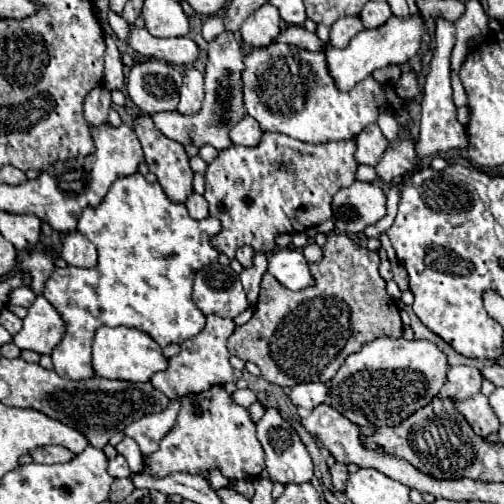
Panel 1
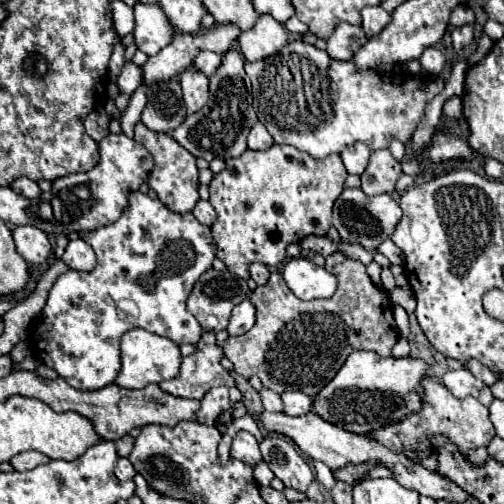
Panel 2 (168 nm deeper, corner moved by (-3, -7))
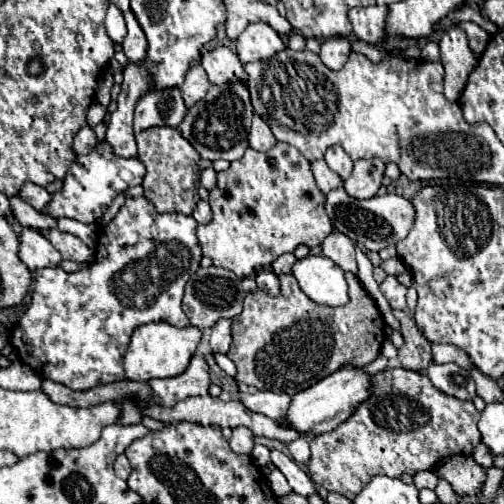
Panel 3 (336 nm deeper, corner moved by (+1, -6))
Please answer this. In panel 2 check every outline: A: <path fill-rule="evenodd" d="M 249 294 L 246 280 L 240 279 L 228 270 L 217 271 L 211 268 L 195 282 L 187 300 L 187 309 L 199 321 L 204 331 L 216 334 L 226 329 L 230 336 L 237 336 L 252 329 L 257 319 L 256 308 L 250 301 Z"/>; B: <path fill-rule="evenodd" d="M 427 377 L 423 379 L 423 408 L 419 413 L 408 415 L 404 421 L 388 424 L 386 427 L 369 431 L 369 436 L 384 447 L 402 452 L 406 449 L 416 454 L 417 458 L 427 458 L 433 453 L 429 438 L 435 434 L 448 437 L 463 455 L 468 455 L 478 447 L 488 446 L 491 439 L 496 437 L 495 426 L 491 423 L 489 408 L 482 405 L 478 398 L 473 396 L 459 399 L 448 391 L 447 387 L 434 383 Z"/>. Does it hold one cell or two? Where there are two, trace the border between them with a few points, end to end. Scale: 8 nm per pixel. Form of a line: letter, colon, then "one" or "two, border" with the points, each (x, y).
A: two, border (248, 295), (232, 310), (226, 328)
B: one

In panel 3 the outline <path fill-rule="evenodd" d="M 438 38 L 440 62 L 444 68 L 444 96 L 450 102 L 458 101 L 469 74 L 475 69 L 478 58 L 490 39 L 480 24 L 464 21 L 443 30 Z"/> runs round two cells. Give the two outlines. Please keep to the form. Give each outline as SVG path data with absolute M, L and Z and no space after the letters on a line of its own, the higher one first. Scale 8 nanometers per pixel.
M464 21L456 26L459 26L459 28L465 31L469 48L471 48L472 52L475 53L475 56L477 58L482 56L482 53L484 52L485 47L487 47L490 39L489 32L486 32L480 24L473 21Z
M451 25L438 38L440 62L444 68L444 96L450 102L458 101L469 74L475 69L478 58L469 48L467 36L459 26Z

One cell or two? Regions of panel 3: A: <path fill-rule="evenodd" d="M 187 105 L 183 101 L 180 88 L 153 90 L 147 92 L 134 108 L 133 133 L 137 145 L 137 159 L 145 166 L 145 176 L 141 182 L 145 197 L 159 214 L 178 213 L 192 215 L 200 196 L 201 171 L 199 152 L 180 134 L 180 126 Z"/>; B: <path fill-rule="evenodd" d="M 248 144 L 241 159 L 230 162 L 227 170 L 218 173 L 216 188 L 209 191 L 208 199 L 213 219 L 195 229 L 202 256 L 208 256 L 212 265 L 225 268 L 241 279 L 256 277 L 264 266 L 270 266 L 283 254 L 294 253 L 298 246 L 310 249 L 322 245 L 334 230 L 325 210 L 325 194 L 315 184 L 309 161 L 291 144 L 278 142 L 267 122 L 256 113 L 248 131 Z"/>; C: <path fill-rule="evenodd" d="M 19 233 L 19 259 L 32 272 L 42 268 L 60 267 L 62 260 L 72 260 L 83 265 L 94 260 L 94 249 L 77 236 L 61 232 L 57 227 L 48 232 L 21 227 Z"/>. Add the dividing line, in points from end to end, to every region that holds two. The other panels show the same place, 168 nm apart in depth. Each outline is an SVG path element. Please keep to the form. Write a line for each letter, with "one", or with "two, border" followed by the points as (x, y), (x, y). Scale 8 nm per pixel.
A: two, border (177, 128), (170, 125), (153, 125), (134, 135)
B: two, border (277, 141), (266, 151), (259, 151), (249, 147)
C: two, border (45, 232), (44, 234), (48, 241), (62, 259)

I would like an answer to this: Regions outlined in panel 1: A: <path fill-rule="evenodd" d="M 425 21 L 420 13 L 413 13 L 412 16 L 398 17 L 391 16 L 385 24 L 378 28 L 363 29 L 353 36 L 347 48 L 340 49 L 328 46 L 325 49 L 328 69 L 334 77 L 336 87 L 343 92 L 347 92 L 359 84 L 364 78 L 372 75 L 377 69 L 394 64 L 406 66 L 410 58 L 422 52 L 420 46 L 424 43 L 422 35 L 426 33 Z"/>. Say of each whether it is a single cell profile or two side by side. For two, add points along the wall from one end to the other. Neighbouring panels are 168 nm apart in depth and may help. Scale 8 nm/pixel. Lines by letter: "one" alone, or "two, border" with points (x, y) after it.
A: one

